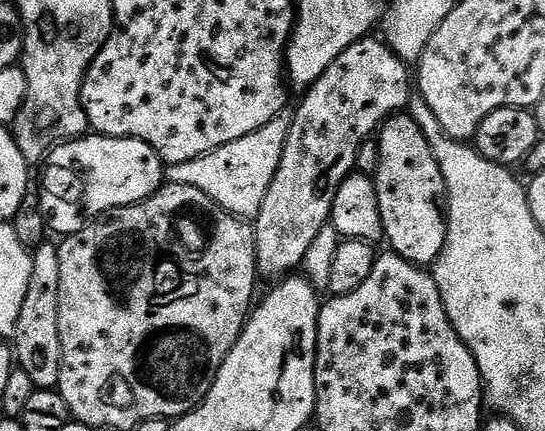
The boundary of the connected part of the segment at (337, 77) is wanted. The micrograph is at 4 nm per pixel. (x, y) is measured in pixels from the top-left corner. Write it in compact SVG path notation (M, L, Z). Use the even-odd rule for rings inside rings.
M366 37L355 41L304 92L297 112L292 112L287 145L283 145L283 157L279 161L279 169L275 169L275 177L271 181L271 189L267 189L267 197L263 197L263 205L255 220L257 237L257 274L262 280L280 281L292 276L293 271L302 266L311 249L315 245L315 237L324 227L330 226L335 205L335 193L339 193L339 185L347 176L354 174L357 165L357 150L365 139L372 139L378 134L382 123L400 115L410 106L415 95L415 83L411 78L410 64L403 60L389 47L384 38Z

